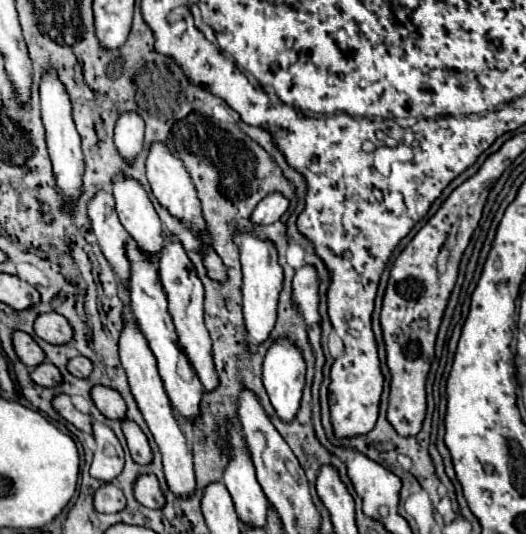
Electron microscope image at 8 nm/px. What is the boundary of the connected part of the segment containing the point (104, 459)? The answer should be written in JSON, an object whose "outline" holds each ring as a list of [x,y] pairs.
{"outline":[[[93,421],[93,439],[97,443],[97,449],[93,453],[93,463],[91,463],[89,473],[91,473],[91,477],[95,477],[99,481],[109,483],[123,469],[121,443],[117,441],[115,433],[99,421]]]}

